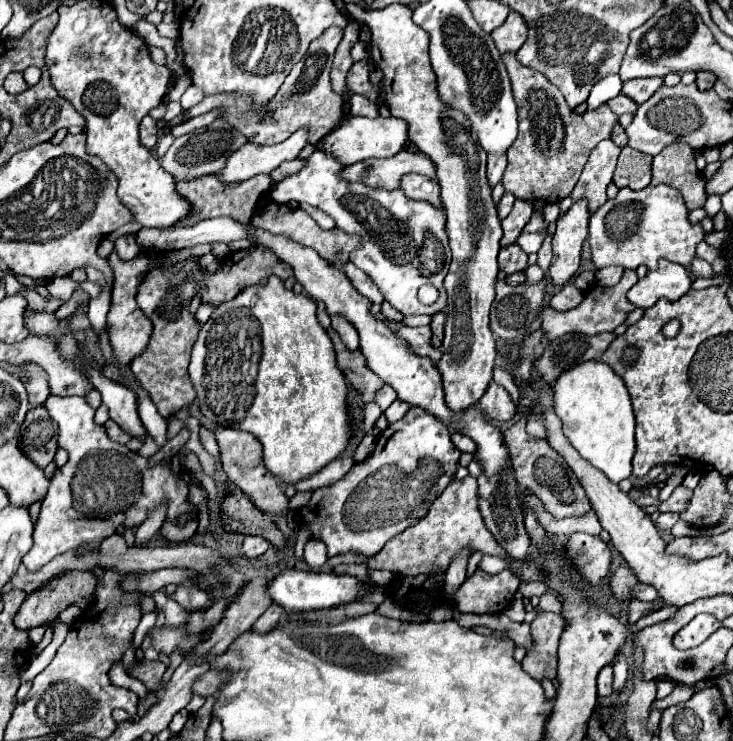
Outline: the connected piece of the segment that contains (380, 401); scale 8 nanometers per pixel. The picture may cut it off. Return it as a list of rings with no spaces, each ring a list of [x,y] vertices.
[[[387,384],[383,386],[375,396],[375,403],[378,404],[384,412],[388,406],[397,399],[395,390]]]

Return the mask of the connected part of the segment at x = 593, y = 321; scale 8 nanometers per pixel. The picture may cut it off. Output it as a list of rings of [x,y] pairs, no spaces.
[[[624,270],[620,282],[616,286],[600,286],[600,284],[592,284],[588,290],[586,290],[586,296],[582,300],[580,306],[568,310],[568,312],[556,312],[552,308],[544,308],[542,310],[542,316],[544,316],[544,322],[542,322],[542,330],[546,334],[548,340],[554,340],[558,336],[564,336],[568,332],[578,332],[578,334],[588,334],[588,336],[594,336],[594,334],[600,334],[600,332],[614,332],[620,324],[624,324],[626,316],[634,310],[634,304],[628,304],[628,298],[626,298],[626,292],[638,282],[636,278],[636,272],[634,270]]]

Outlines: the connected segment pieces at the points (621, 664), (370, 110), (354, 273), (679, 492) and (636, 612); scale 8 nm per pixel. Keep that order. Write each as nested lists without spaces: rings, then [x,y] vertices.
[[[618,652],[614,662],[614,690],[622,690],[628,678],[628,656],[624,652]]]
[[[352,94],[348,102],[350,102],[350,116],[368,116],[368,118],[378,116],[376,104],[370,102],[368,98],[360,96],[360,94]]]
[[[350,262],[346,264],[346,276],[348,276],[350,282],[354,284],[354,288],[360,290],[362,296],[368,296],[374,304],[382,304],[382,302],[384,302],[384,296],[378,292],[376,284],[372,284],[372,280],[370,280],[364,272],[360,272],[356,266],[352,266]]]
[[[680,484],[680,486],[672,492],[672,496],[658,506],[658,510],[660,510],[660,512],[680,512],[680,514],[682,514],[682,512],[688,508],[690,498],[692,498],[692,490]]]
[[[634,600],[628,608],[628,616],[626,616],[626,622],[636,622],[642,614],[646,614],[648,610],[652,608],[660,608],[664,602],[662,600],[656,600],[656,602],[640,602],[640,600]]]

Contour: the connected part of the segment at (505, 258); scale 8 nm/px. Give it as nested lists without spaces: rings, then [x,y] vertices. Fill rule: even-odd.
[[[508,244],[500,250],[498,264],[500,264],[500,270],[504,270],[506,274],[512,274],[518,270],[526,270],[526,266],[528,266],[526,258],[528,258],[528,254],[518,244]]]

